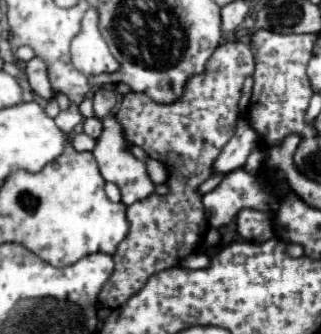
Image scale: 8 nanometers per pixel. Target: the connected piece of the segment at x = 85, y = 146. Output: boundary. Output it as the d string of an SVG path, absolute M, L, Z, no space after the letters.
M79 133L79 135L73 137L73 147L75 147L77 151L93 151L95 139L89 137L87 133Z

